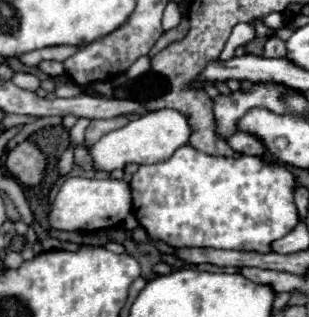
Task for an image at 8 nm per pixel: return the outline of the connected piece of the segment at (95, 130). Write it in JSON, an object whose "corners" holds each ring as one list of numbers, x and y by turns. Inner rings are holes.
{"corners":[[118,116,110,120,90,120,90,126,86,128,86,146,94,144,102,134,108,134,112,130,118,130,130,122,128,116]]}

